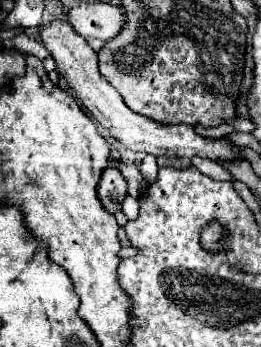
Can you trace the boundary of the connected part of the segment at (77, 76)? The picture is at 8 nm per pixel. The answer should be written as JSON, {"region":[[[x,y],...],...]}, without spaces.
{"region":[[[61,20],[49,22],[41,30],[41,38],[43,38],[45,48],[49,50],[49,54],[53,56],[53,60],[57,64],[57,72],[67,80],[69,88],[81,100],[85,110],[125,148],[129,148],[133,152],[145,152],[151,156],[177,156],[177,158],[201,156],[201,158],[209,158],[215,162],[245,160],[241,150],[229,138],[205,138],[205,136],[199,136],[195,132],[195,128],[189,124],[159,124],[151,118],[145,118],[145,116],[129,110],[125,106],[121,94],[115,88],[111,88],[99,74],[95,50],[87,44],[85,38],[81,38],[69,26],[69,22],[61,22]]]}

